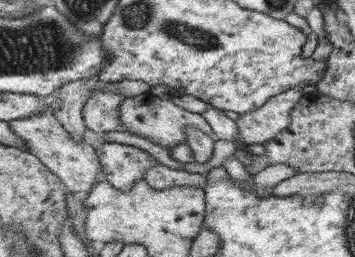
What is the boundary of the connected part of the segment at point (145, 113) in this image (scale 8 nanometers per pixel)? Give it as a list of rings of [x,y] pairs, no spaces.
[[[149,91],[131,98],[125,97],[122,103],[118,105],[118,120],[124,126],[124,131],[144,136],[146,139],[165,147],[185,143],[186,134],[184,134],[184,127],[200,129],[210,139],[214,141],[217,139],[201,114],[184,110],[172,103],[170,99],[154,97]]]

